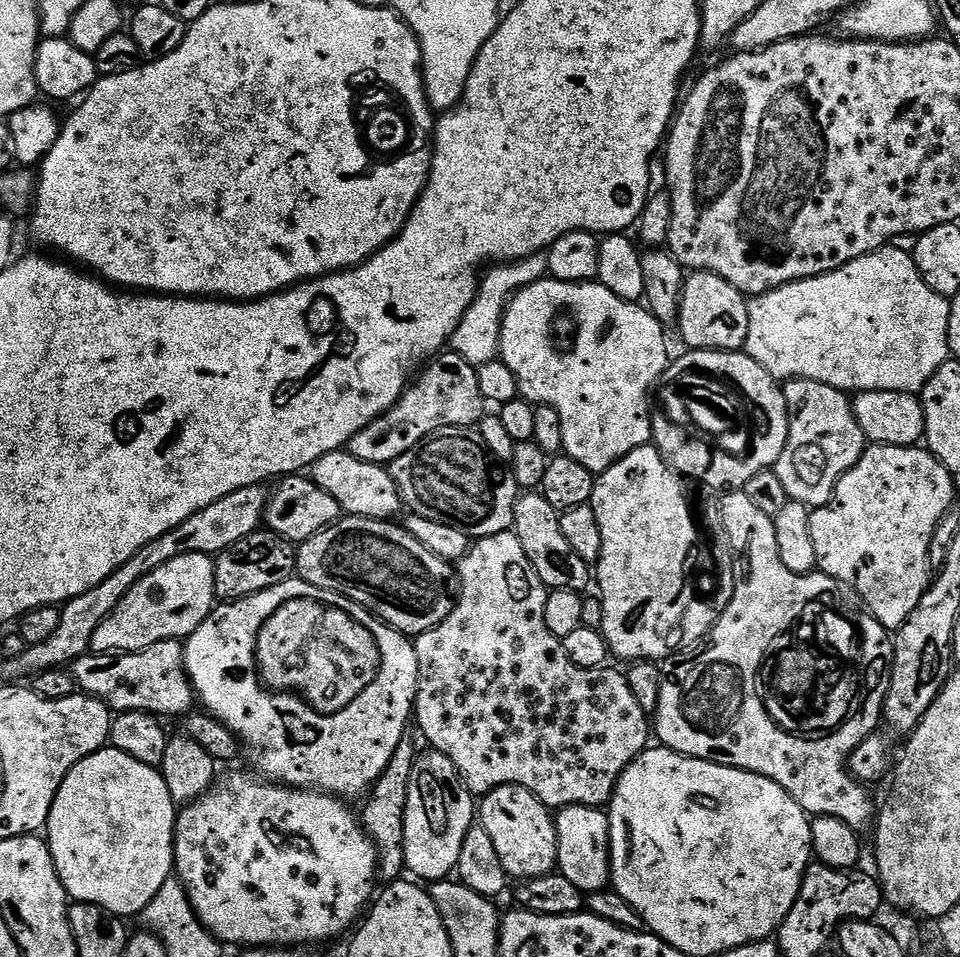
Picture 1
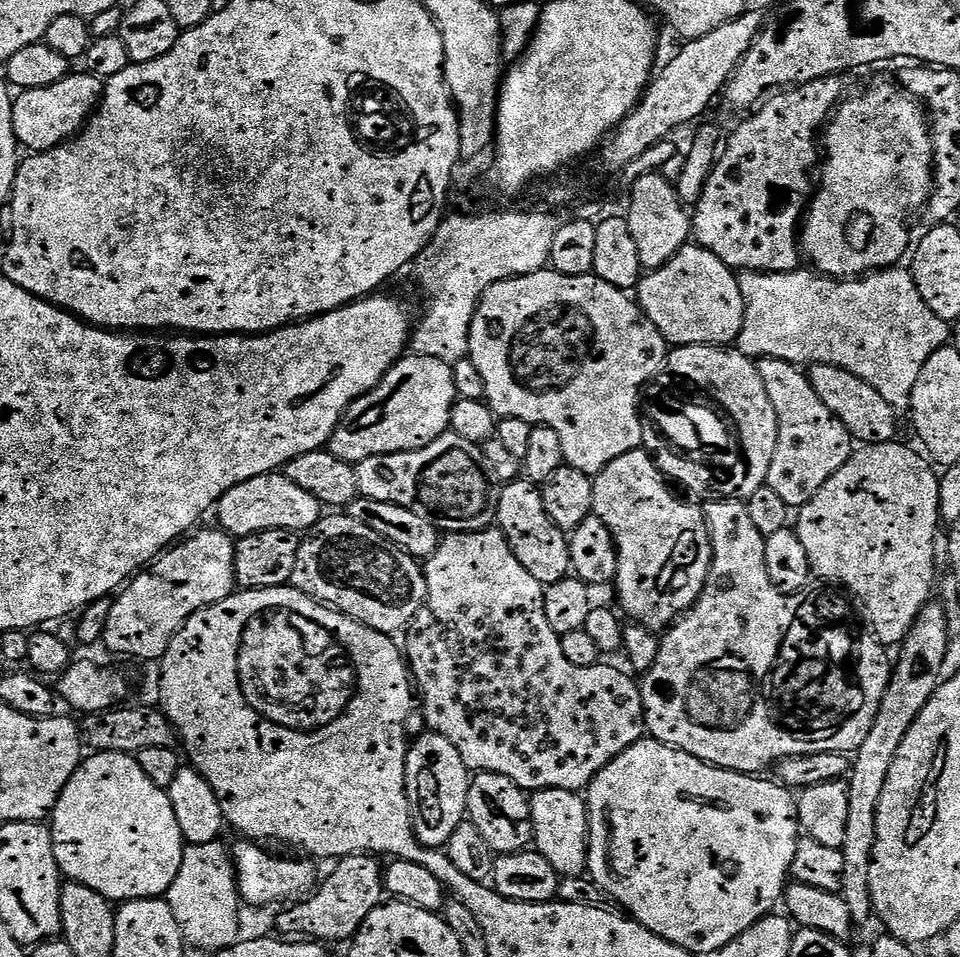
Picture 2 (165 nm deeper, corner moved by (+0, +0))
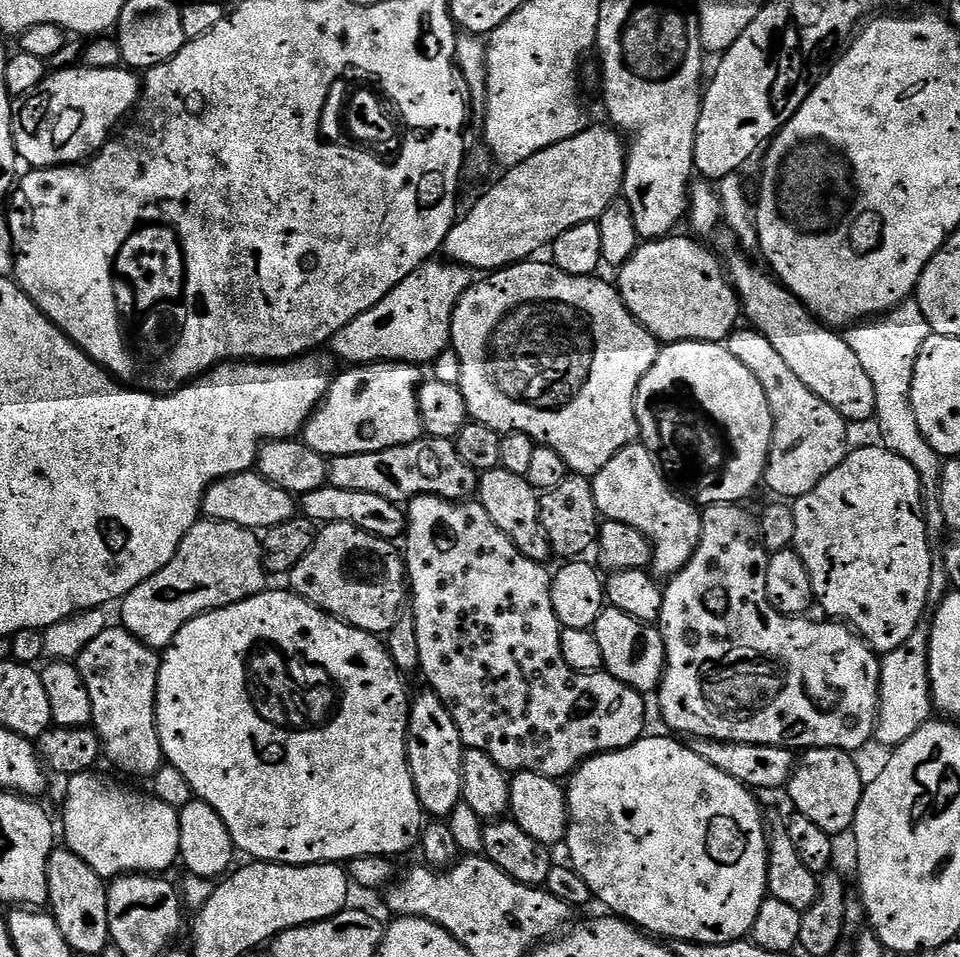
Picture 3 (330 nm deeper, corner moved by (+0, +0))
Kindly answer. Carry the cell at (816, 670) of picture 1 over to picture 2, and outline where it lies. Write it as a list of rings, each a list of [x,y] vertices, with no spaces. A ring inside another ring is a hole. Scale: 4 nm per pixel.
[[[720,498],[709,504],[712,505],[707,505],[706,515],[712,530],[712,569],[708,582],[700,599],[663,633],[658,662],[654,662],[654,666],[642,680],[644,722],[651,739],[677,748],[680,752],[714,765],[715,768],[745,774],[763,773],[763,768],[768,768],[771,764],[772,767],[779,765],[781,760],[786,760],[789,756],[809,756],[823,752],[855,753],[856,749],[862,746],[862,742],[866,742],[866,734],[870,734],[870,726],[874,726],[874,718],[888,689],[888,681],[892,679],[894,668],[890,660],[888,664],[888,656],[884,653],[887,652],[885,645],[876,639],[871,627],[862,619],[861,613],[852,612],[853,601],[847,595],[839,596],[835,587],[812,586],[803,592],[791,594],[779,592],[774,582],[770,582],[770,574],[766,572],[766,537],[758,530],[758,526],[754,526],[747,503]]]

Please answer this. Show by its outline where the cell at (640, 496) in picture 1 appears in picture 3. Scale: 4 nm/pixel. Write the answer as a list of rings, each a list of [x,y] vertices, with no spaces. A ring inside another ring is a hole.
[[[643,443],[627,444],[621,452],[614,454],[597,476],[591,477],[594,502],[604,520],[626,522],[634,526],[652,543],[651,571],[660,578],[671,578],[682,571],[692,560],[702,534],[702,512],[691,499],[683,500],[670,485],[658,463],[657,457],[644,447]]]

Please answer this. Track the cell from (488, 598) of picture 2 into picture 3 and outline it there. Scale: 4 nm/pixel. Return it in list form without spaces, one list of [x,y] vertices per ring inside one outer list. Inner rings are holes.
[[[415,496],[413,500],[407,501],[406,515],[408,517],[408,526],[406,529],[406,541],[408,540],[408,549],[403,549],[402,556],[406,561],[406,580],[410,585],[410,611],[416,615],[416,625],[418,626],[418,654],[420,655],[419,671],[424,672],[424,676],[428,679],[427,687],[436,693],[437,698],[446,706],[446,710],[450,714],[450,718],[454,718],[454,726],[458,726],[458,734],[465,749],[473,748],[474,750],[482,750],[489,758],[504,769],[509,774],[518,772],[533,772],[534,774],[542,774],[546,778],[559,781],[560,776],[563,778],[571,777],[572,773],[589,760],[591,756],[601,756],[604,752],[617,752],[620,748],[628,748],[645,735],[644,719],[648,716],[648,708],[644,705],[645,697],[641,693],[636,692],[630,686],[623,684],[618,678],[614,678],[606,670],[599,672],[575,672],[570,670],[570,666],[566,666],[566,662],[562,658],[562,650],[560,649],[560,623],[554,614],[554,602],[550,602],[550,590],[552,589],[552,576],[547,572],[544,564],[536,564],[530,558],[526,558],[516,549],[514,542],[510,542],[510,538],[506,538],[506,534],[502,534],[502,530],[498,530],[498,526],[494,526],[494,522],[490,522],[490,514],[486,514],[486,510],[478,502],[453,502],[443,500],[437,496]]]

